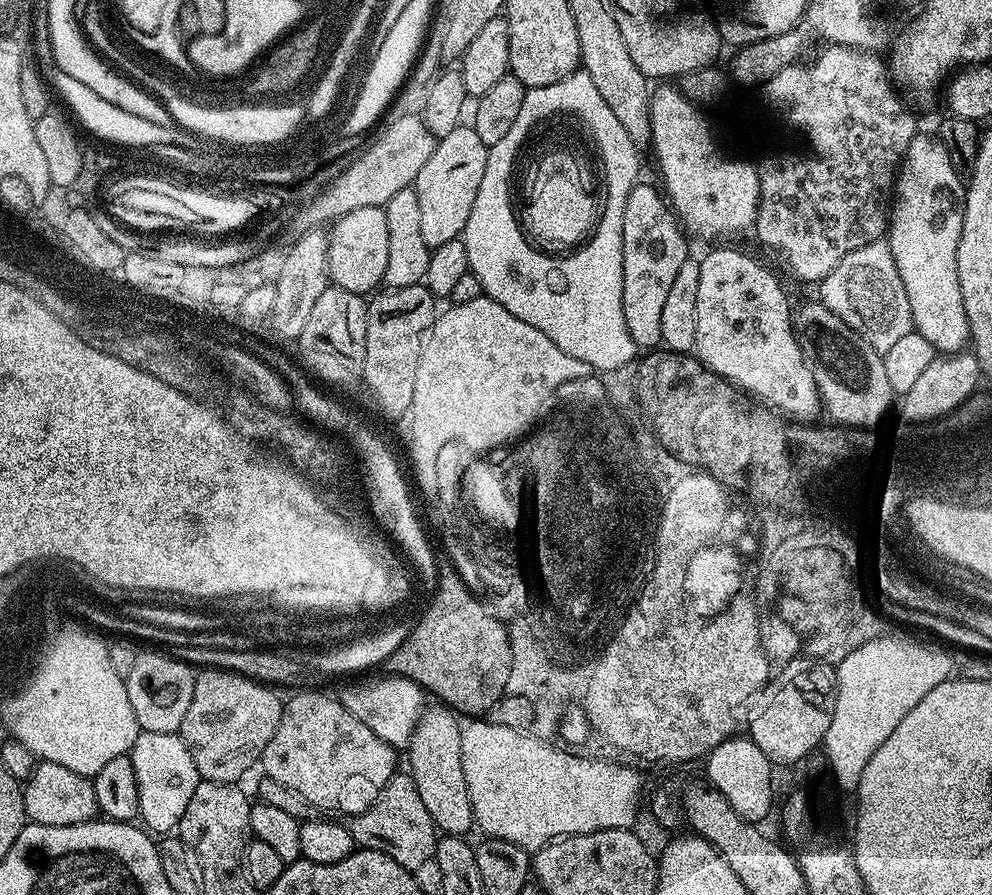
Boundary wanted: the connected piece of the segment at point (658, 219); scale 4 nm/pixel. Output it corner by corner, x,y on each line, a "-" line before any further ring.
644,183
633,186
630,198
626,198
626,210
622,210
622,314
626,317
626,330
630,330
630,338
634,338
637,349
656,350
661,347
662,309
670,285
674,283
682,262
690,259
690,252
686,233
661,189

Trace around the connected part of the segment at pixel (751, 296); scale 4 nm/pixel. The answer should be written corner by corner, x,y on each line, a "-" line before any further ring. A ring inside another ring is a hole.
716,246
713,252
708,252
705,256
701,255
699,257
700,262
700,269
698,270
698,338
696,339
696,346
694,349
695,355
700,359
703,364
708,367
708,369
712,372
716,372
719,376
723,376
725,380
733,383
736,385
737,388
751,394
757,401
763,402
767,407
783,414
785,417
791,418
793,421
796,422
812,422
815,421
817,418
816,415
821,415
822,412
822,405
820,403
820,395
818,394
818,390
816,389
816,383
814,382
814,378
812,377
812,371
810,370
810,366
806,362
806,358
802,354
802,350
798,346
798,342
796,341
796,335
794,334
794,330
792,329
792,313
793,309
791,307
788,308
788,296
784,293
784,288
780,285
780,280
778,277
775,276
774,273
771,272
768,268
756,268
756,260
752,256
747,256
744,252
739,252
736,248
728,248
732,246

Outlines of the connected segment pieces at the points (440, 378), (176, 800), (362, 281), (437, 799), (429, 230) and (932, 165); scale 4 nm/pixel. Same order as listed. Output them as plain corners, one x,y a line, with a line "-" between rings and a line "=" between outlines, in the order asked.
479,296
474,298
474,302
452,304
449,309
449,312
441,311
433,320
432,327
428,329
428,334
424,338
424,349
420,351
418,358
418,375
414,378
414,402
410,414
416,420
416,424
412,424
412,449
406,453
406,456
408,460
412,460
414,478
420,484
424,484
424,476
445,475
444,454
448,449
448,440
452,440
452,436
460,436
460,440
468,440
468,444
476,444
476,448
484,448
484,444
496,444
496,440
504,440
504,436
512,436
512,432
520,432
523,423
531,419
536,408
540,408
544,396
548,396
556,385
561,385
563,380
569,378
579,378
589,370
586,362
578,362
578,358
570,358
570,354
558,350
558,346
554,346
554,342
550,342
550,338
546,338
542,330
534,330
534,326
514,318
510,310
506,310
489,296
=
142,730
130,755
134,766
134,778
138,780
139,819
143,827
153,833
160,832
159,834
168,834
179,829
182,814
186,814
186,806
190,803
190,798
194,798
194,790
201,781
186,742
175,732
=
355,208
339,217
331,228
332,232
328,236
329,281
342,290
361,294
379,289
386,274
386,258
390,255
390,234
386,232
386,214
383,208
=
447,706
425,707
408,743
408,768
418,795
422,798
430,818
441,833
464,836
473,831
474,821
470,806
470,790
466,790
466,774
462,774
462,727
457,713
=
461,126
437,139
434,154
418,170
414,187
418,194
422,238
426,238
428,249
463,237
466,222
470,222
470,210
474,210
474,198
478,198
478,186
482,186
482,174
486,174
488,150
489,145
478,138
471,126
=
918,132
896,174
886,239
910,301
913,329
943,355
963,351
970,340
957,264
966,192
943,141
933,133

